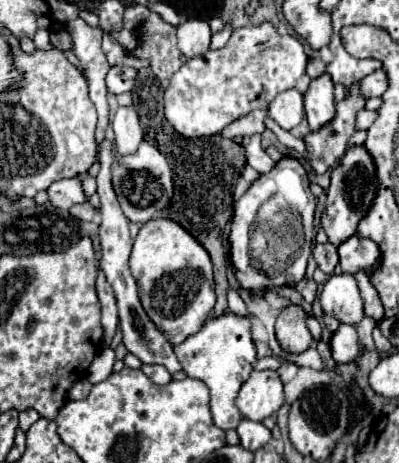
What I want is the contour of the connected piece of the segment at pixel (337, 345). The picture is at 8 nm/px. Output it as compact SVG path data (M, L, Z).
M340 325L330 341L332 359L336 363L352 363L360 355L358 335L352 325Z

